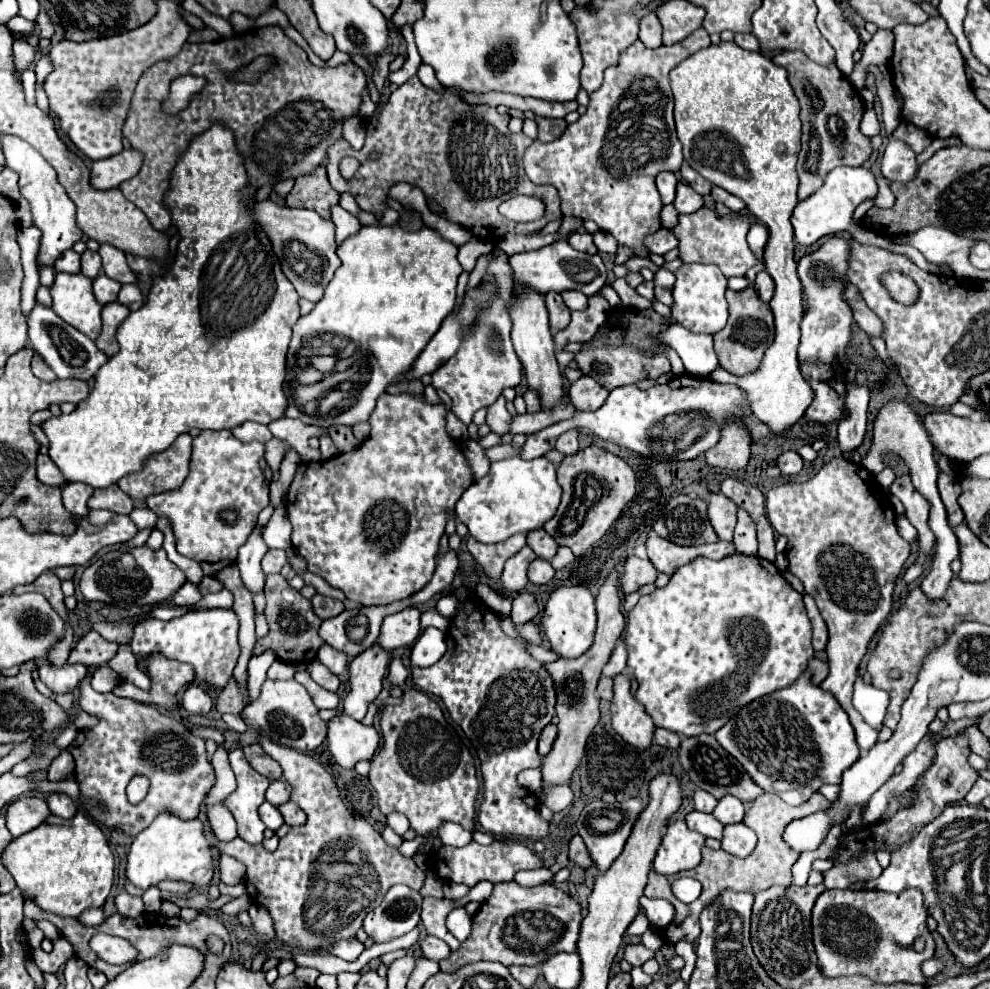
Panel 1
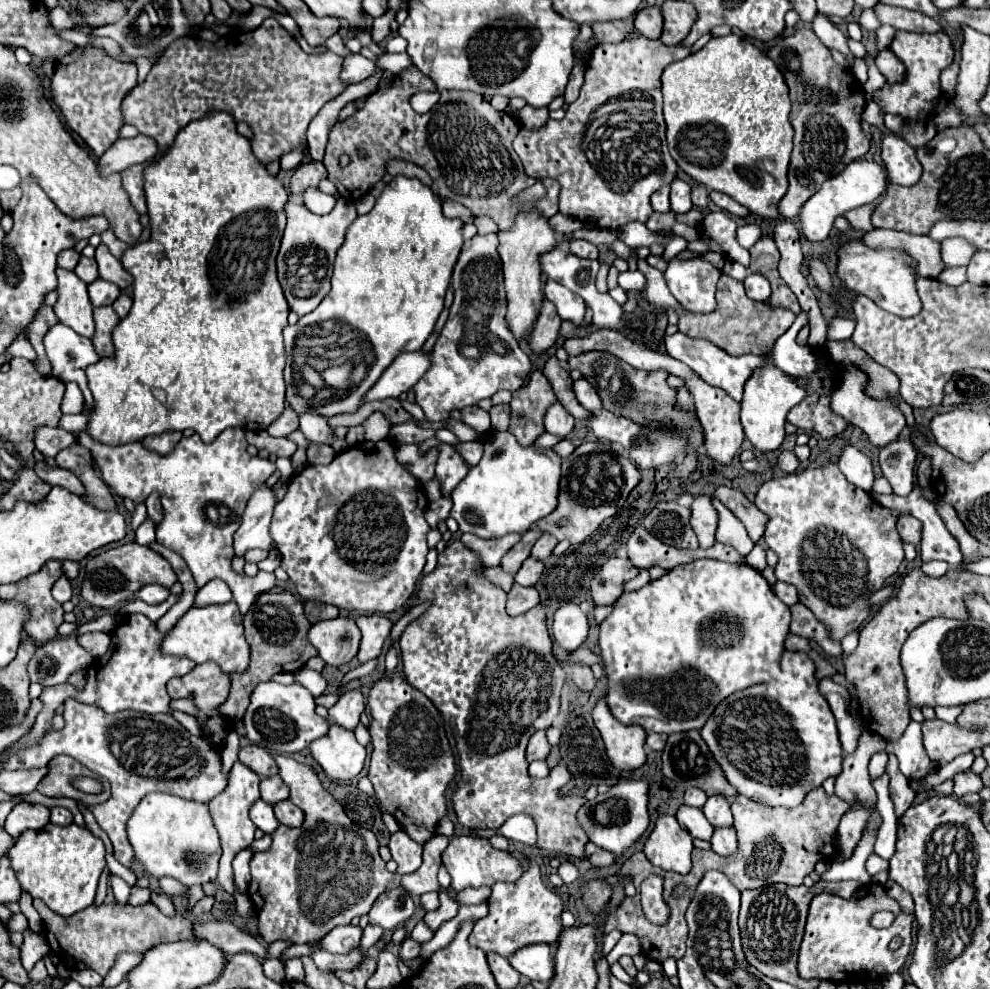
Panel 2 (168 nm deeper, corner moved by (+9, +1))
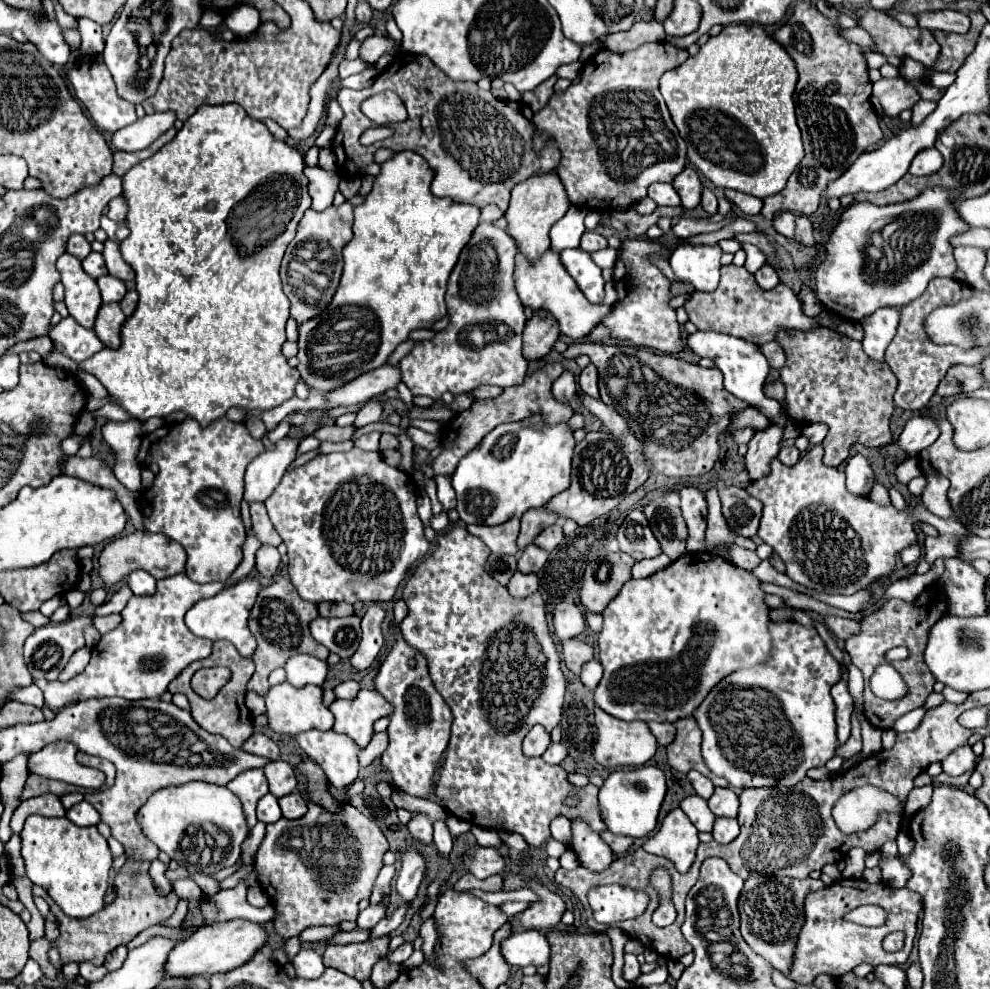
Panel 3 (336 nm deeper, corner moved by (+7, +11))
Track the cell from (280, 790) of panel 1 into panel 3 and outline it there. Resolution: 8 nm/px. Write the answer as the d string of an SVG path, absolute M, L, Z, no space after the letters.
M272 761L264 767L270 793L276 797L284 797L296 789L296 775L294 767L288 765L286 761Z

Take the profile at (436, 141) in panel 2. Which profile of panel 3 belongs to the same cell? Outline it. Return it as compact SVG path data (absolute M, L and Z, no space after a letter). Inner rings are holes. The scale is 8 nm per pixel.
M394 55L392 63L378 75L372 87L360 91L340 89L336 101L344 111L344 117L332 141L336 171L340 173L340 177L362 177L364 167L374 163L374 153L382 147L390 147L396 151L414 151L422 155L434 171L432 193L436 197L450 197L452 201L470 203L476 207L494 203L502 211L506 211L514 185L532 175L556 173L560 165L560 151L552 143L544 147L540 157L534 153L534 125L530 121L532 111L528 109L528 105L524 105L522 101L512 103L496 99L490 91L482 91L472 81L452 81L424 55ZM384 91L394 91L402 99L408 111L408 119L390 125L394 129L392 137L370 147L362 147L358 143L360 135L366 129L378 125L370 123L370 119L364 117L364 113L360 111L360 103ZM420 113L426 115L432 123L434 135L430 139L420 129Z

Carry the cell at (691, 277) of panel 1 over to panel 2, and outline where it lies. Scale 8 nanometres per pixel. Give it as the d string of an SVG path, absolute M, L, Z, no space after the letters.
M672 259L664 271L666 283L672 295L686 311L710 313L716 309L714 293L720 279L720 271L704 259Z

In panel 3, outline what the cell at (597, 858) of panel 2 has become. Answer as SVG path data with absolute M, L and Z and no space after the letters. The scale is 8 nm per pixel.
M604 831L604 833L600 833L600 837L606 841L606 845L610 845L610 849L612 849L612 853L614 855L624 855L628 849L630 849L630 845L632 845L632 837L624 837L624 835L612 835L610 831Z

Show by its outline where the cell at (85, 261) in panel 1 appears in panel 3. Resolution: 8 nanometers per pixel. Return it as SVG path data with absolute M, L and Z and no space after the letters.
M92 251L84 261L82 261L82 267L84 267L84 271L90 275L90 277L94 277L94 279L98 279L100 275L106 275L108 271L106 271L106 263L104 263L104 259L102 259L102 253L96 253L96 251Z

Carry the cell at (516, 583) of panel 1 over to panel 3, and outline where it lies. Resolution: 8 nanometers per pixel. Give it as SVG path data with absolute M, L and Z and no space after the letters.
M544 507L526 511L526 513L522 515L522 527L520 527L520 535L518 535L518 539L516 539L518 549L524 551L526 545L530 545L530 543L534 541L534 537L536 537L542 529L546 529L548 525L552 525L552 523L556 523L556 521L558 521L558 517L556 517L554 513L550 513L550 511L546 511Z

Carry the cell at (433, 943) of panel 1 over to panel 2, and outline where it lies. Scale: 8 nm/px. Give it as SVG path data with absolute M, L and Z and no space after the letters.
M410 937L402 943L402 947L400 947L400 959L404 959L404 961L410 961L410 959L416 959L418 955L420 955L420 943L416 943L416 941L412 941Z

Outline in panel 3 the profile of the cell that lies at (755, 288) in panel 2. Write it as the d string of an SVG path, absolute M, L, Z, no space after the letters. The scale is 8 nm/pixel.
M762 265L758 271L756 271L756 283L762 287L762 289L772 289L772 287L776 287L778 283L780 283L780 277L778 277L778 273L776 273L776 269L772 267L772 265Z

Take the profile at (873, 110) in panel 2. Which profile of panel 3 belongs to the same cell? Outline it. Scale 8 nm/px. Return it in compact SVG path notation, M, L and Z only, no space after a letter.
M920 99L914 107L912 107L912 119L910 119L910 127L914 125L922 125L924 119L936 109L936 103L934 101L924 101Z

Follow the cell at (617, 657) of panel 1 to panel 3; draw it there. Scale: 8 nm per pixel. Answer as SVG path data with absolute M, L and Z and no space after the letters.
M596 659L588 661L588 663L582 667L580 679L582 679L582 683L584 683L588 689L596 689L596 685L598 685L600 679L602 679L602 665L600 665L600 661L596 661Z

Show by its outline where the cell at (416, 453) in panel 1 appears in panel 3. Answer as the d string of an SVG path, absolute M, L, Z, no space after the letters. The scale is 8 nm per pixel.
M358 447L344 453L316 455L302 467L286 473L264 505L288 549L288 573L300 597L312 603L392 601L410 567L430 549L430 543L424 537L424 525L416 511L416 495L418 487L406 471L390 467L378 451L362 451Z

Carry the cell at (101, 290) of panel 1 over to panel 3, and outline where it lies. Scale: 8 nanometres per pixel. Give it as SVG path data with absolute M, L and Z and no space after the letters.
M112 275L98 277L96 281L98 281L98 287L100 287L104 303L116 303L126 295L126 285L120 279L112 277Z

